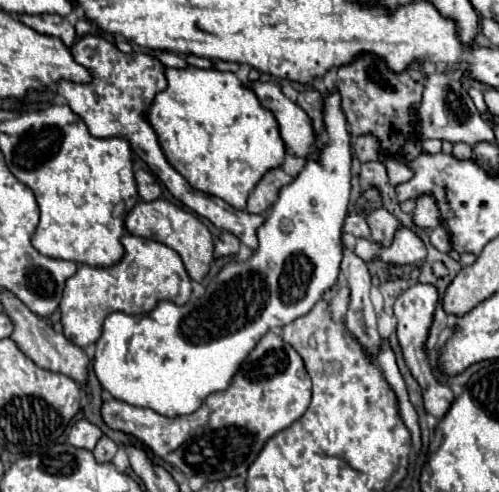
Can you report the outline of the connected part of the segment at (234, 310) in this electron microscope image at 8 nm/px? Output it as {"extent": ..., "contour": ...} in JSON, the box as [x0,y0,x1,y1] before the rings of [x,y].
{"extent":[94,88,352,416],"contour":[[[336,88],[322,98],[328,144],[318,150],[316,160],[308,160],[304,164],[302,172],[292,180],[292,184],[280,190],[280,196],[274,202],[266,222],[258,228],[258,248],[254,254],[246,262],[228,264],[230,288],[224,284],[224,296],[220,296],[214,286],[212,292],[198,298],[198,306],[194,308],[182,308],[172,302],[158,302],[158,306],[142,318],[124,312],[112,312],[106,318],[104,332],[96,342],[94,372],[102,388],[108,390],[116,400],[150,408],[164,416],[196,412],[208,394],[228,388],[236,368],[240,368],[248,352],[252,352],[252,348],[270,328],[286,326],[292,320],[308,314],[322,294],[328,292],[332,284],[336,284],[342,260],[342,222],[350,206],[352,144],[346,116],[340,106],[332,104],[340,104],[340,94]]]}

